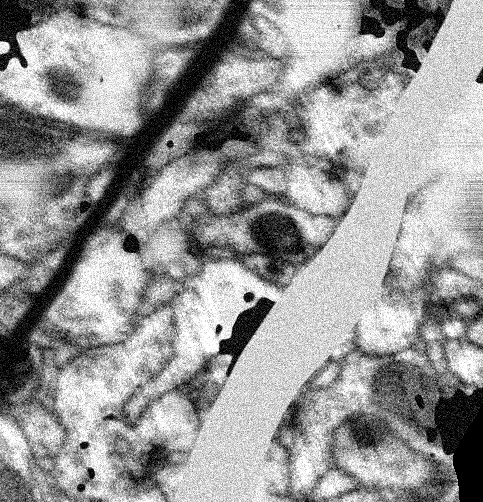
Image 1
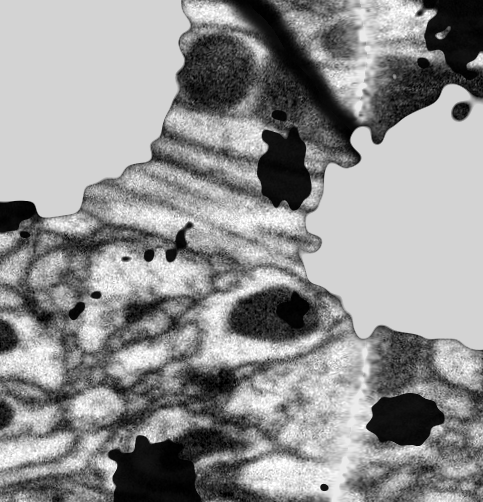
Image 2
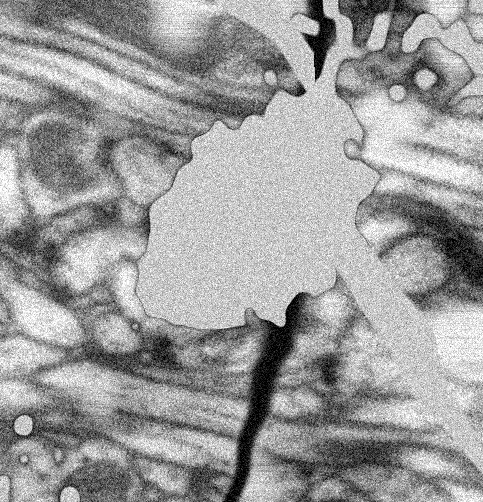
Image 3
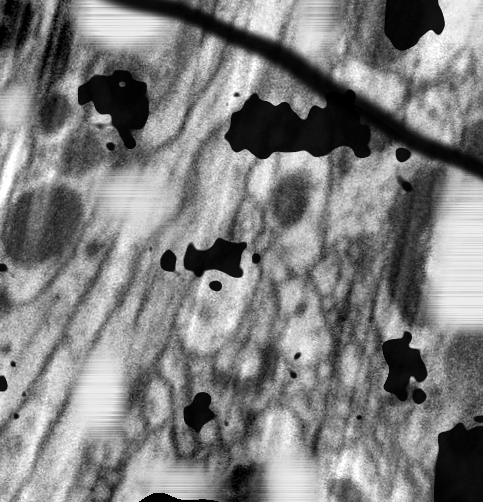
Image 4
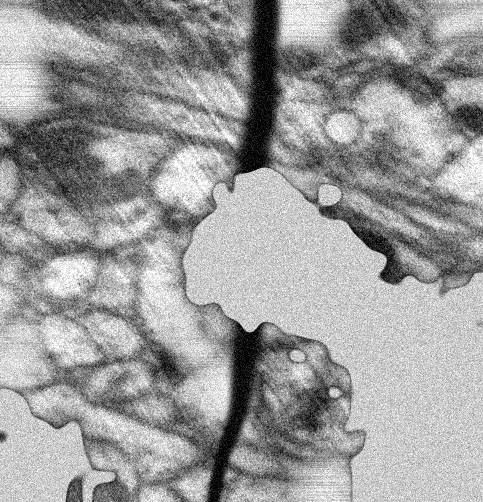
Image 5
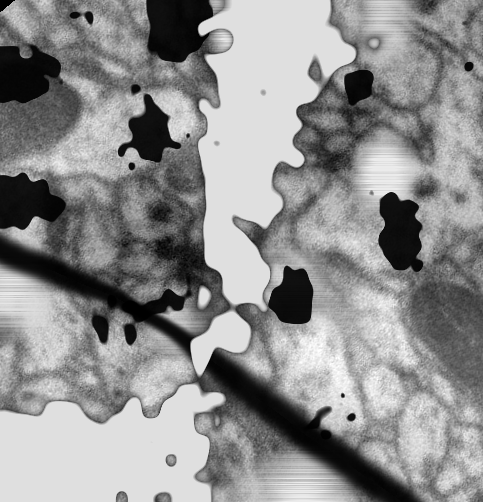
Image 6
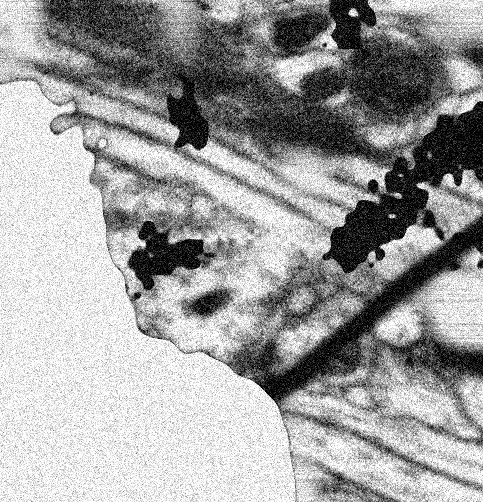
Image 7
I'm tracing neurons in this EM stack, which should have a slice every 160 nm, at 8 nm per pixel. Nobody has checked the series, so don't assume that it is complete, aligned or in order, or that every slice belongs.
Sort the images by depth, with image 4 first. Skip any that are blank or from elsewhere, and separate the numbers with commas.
4, 2, 7, 3, 5, 1, 6

